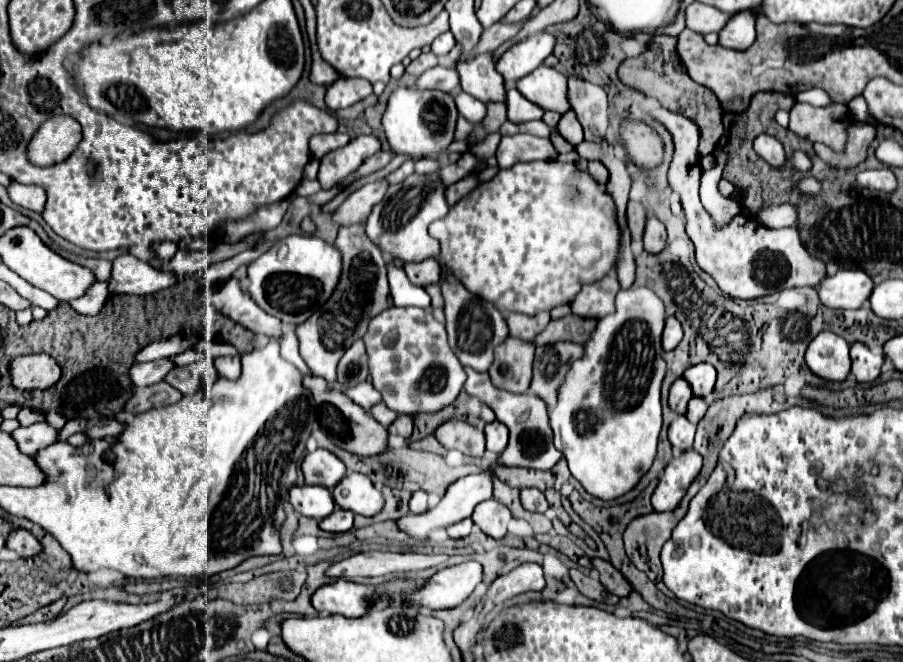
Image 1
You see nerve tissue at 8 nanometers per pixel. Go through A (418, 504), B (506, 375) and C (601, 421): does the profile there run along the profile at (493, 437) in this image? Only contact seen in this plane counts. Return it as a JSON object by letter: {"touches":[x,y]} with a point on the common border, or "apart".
{"A":"apart","B":"apart","C":"apart"}

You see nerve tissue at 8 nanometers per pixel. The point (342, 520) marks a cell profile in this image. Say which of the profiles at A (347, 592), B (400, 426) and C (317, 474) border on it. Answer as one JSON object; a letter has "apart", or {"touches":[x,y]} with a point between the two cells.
{"A":"apart","B":"apart","C":"apart"}

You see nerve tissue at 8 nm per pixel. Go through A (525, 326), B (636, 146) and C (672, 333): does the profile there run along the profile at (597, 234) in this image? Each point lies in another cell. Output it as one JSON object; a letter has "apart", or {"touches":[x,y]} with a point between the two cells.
{"A":{"touches":[527,314]},"B":"apart","C":"apart"}

